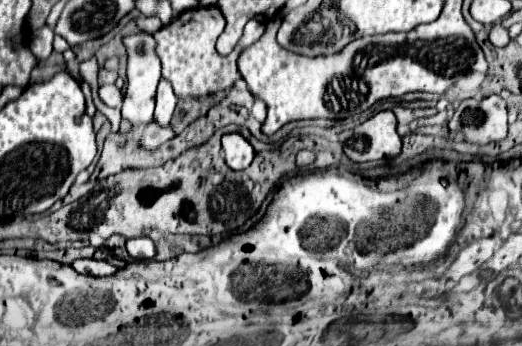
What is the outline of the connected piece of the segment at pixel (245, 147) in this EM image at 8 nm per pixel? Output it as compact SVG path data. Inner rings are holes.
M240 133L222 135L222 151L224 151L224 159L228 167L234 171L246 169L254 159L252 145Z

